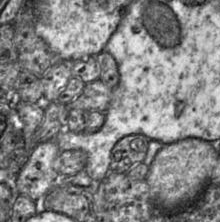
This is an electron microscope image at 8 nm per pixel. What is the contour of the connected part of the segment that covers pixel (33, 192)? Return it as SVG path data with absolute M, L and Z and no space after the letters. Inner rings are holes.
M54 139L36 145L16 180L20 195L26 195L35 201L46 196L56 186L61 178L55 171L53 162L60 153Z

